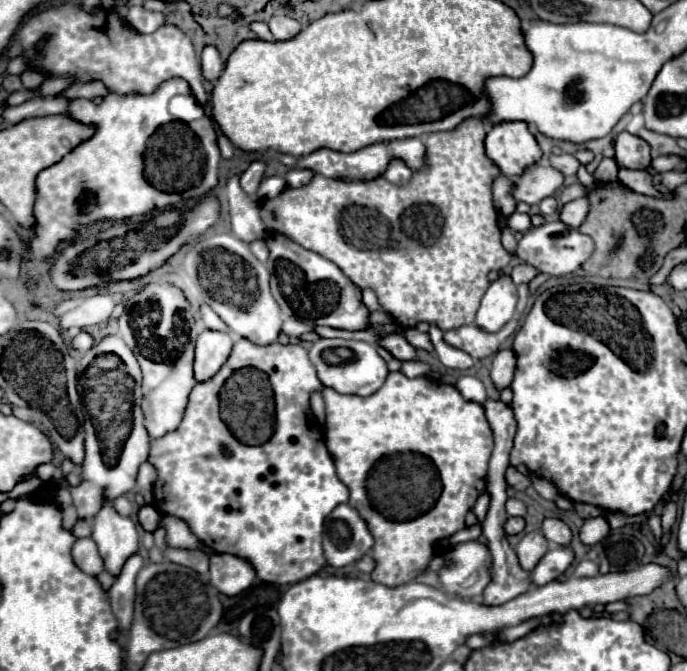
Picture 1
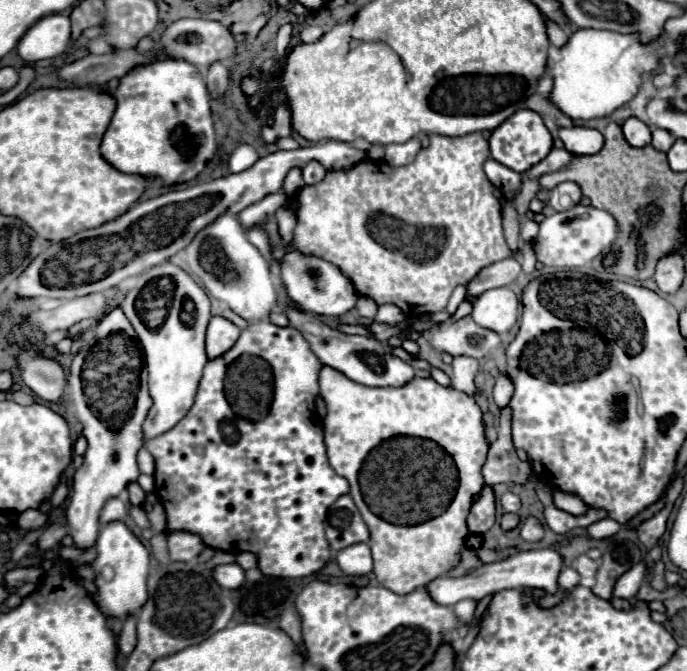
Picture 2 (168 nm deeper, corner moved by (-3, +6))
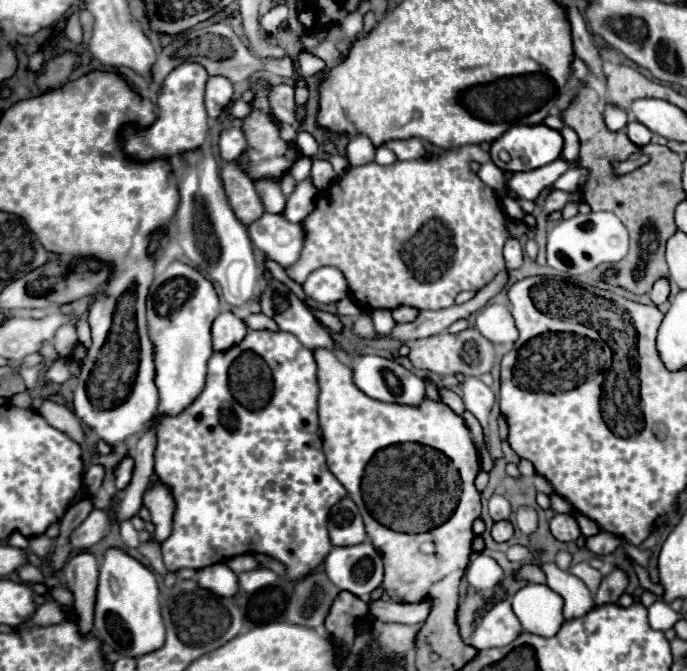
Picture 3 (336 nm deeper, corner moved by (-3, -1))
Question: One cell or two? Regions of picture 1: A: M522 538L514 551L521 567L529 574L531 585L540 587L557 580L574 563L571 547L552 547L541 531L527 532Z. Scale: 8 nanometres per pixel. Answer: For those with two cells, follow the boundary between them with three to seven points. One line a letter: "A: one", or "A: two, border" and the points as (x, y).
A: two, border (551, 546), (536, 563), (529, 575)

